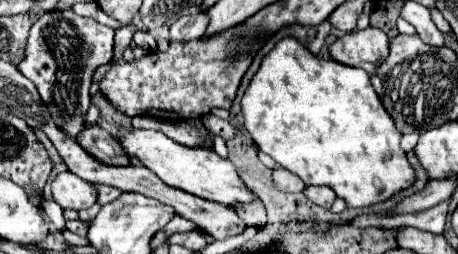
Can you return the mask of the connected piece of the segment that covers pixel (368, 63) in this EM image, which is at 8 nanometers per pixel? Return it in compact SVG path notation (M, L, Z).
M354 29L330 45L330 55L338 63L360 67L370 75L388 57L388 41L390 39L382 29Z

